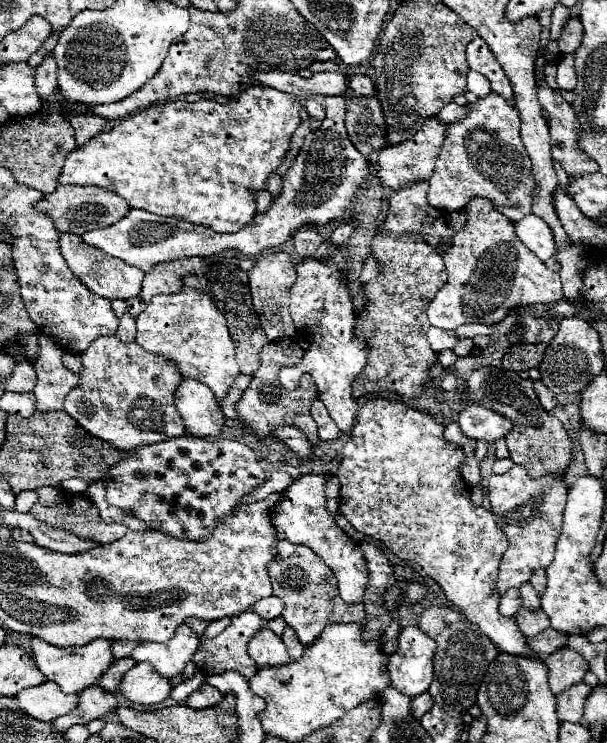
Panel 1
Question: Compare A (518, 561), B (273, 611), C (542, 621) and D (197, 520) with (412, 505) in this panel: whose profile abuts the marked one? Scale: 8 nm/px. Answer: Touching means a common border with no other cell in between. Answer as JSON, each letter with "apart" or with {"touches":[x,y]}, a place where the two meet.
{"A":{"touches":[504,552]},"B":"apart","C":{"touches":[518,627]},"D":"apart"}

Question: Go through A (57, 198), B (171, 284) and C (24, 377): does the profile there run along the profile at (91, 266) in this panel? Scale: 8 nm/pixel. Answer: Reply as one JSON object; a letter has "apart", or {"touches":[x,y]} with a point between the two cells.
{"A":{"touches":[71,234]},"B":{"touches":[141,284]},"C":"apart"}

